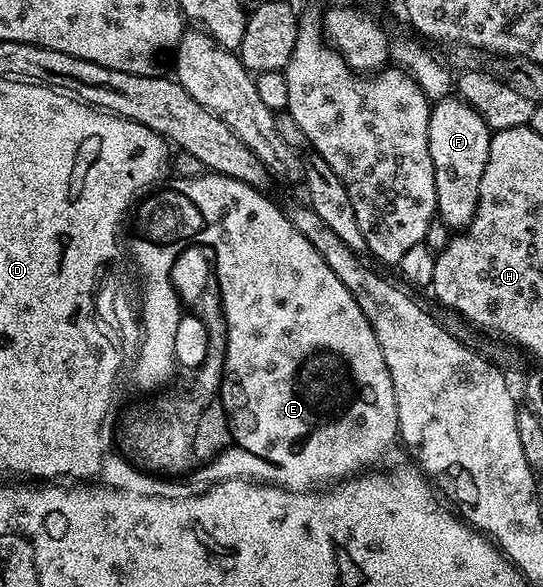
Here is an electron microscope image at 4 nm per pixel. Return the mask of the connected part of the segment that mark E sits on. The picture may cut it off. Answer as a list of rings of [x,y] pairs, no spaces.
[[[205,171],[197,177],[176,177],[173,185],[165,189],[157,188],[149,192],[139,202],[141,206],[140,221],[138,222],[139,237],[135,248],[135,258],[141,264],[141,274],[147,275],[152,269],[172,269],[172,253],[176,253],[176,237],[192,237],[195,245],[207,247],[216,259],[216,278],[220,284],[220,302],[224,304],[224,318],[228,320],[228,340],[231,342],[231,357],[228,360],[228,377],[225,381],[225,400],[228,401],[229,412],[233,414],[234,424],[237,425],[237,437],[252,452],[276,461],[277,467],[274,474],[277,481],[283,481],[286,489],[293,489],[296,493],[316,491],[321,487],[331,486],[333,483],[347,481],[357,475],[363,474],[371,465],[376,465],[392,449],[392,444],[397,444],[400,436],[398,423],[398,403],[394,403],[394,383],[390,379],[390,371],[386,367],[386,359],[382,359],[382,347],[378,347],[378,339],[366,319],[362,315],[362,307],[354,303],[354,295],[342,287],[342,279],[330,271],[326,259],[314,251],[310,239],[302,235],[286,219],[283,208],[275,205],[261,191],[242,183],[233,177],[221,173]]]

